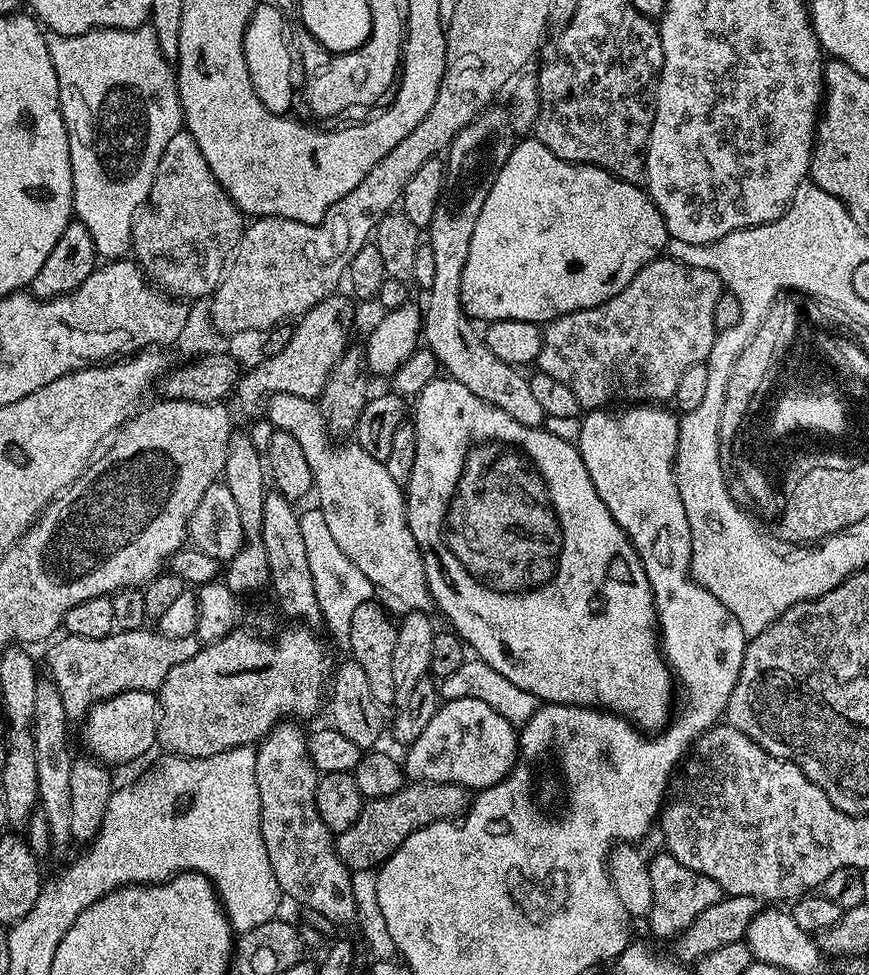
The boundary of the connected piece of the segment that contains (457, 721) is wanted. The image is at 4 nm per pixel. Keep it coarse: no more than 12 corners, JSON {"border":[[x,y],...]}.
{"border":[[478,698],[444,700],[407,745],[407,779],[502,782],[518,732]]}

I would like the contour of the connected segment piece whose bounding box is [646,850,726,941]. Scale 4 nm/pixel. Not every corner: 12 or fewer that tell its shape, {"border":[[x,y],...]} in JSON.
{"border":[[667,850],[648,860],[646,923],[671,941],[726,893]]}

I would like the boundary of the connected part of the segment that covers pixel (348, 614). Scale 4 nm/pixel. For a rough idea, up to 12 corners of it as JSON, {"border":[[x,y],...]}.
{"border":[[318,510],[300,512],[323,627],[350,646],[374,585]]}

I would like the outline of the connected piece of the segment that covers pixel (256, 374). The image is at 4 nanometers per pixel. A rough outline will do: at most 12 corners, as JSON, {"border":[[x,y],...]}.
{"border":[[333,294],[295,321],[280,354],[241,375],[246,411],[275,392],[320,397],[350,347],[353,301]]}

